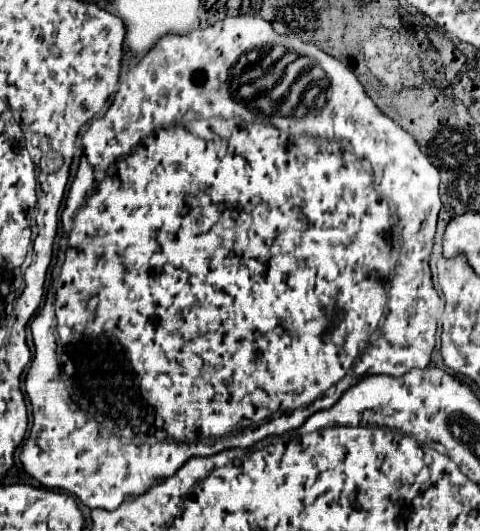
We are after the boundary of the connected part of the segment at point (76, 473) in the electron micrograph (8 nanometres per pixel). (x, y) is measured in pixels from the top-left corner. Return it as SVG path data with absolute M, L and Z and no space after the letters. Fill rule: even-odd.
M228 16L224 20L214 22L212 26L190 32L188 36L164 36L164 40L158 40L158 44L152 46L152 50L142 59L133 62L129 60L127 58L129 67L134 68L130 68L124 75L120 71L116 90L106 100L104 108L92 120L88 120L78 130L78 136L76 136L76 141L80 138L84 152L82 152L80 166L70 186L66 206L62 212L62 230L72 228L68 236L66 260L62 264L62 272L56 284L56 302L54 302L54 288L50 286L42 310L30 324L30 332L34 338L34 358L24 378L24 386L32 404L32 418L34 418L30 436L24 442L22 452L20 452L20 462L26 474L36 478L46 488L66 490L88 508L102 508L102 510L116 510L126 498L136 498L148 492L148 488L172 476L192 456L212 456L230 448L250 448L266 436L284 434L284 432L300 428L306 422L306 418L312 416L314 412L334 406L338 398L364 376L372 376L372 374L402 376L412 368L426 368L430 364L434 342L436 342L434 340L436 326L438 326L436 314L440 308L440 296L432 286L429 266L432 238L436 232L436 218L442 207L440 194L438 194L440 172L420 152L418 142L404 128L400 128L392 118L388 118L366 96L364 86L360 84L356 74L348 66L344 66L340 60L328 56L326 52L318 50L312 44L308 46L300 42L294 44L290 36L276 34L272 24L268 24L260 16L236 16L236 18ZM272 46L284 46L284 48L296 50L298 56L304 56L304 62L300 62L300 66L296 68L298 74L294 74L294 78L298 78L306 70L312 70L318 76L316 84L310 90L306 90L300 100L300 104L308 108L306 116L302 118L280 116L276 108L272 108L270 112L252 112L252 108L244 108L244 104L236 100L236 84L232 84L232 68L236 68L236 64L240 64L244 56L252 56L248 52L258 50L260 56L266 56L268 48ZM316 90L318 90L318 96L322 98L316 98L316 104L314 104L312 94L316 94ZM54 328L58 328L60 348L64 354L64 356L58 356L58 360L56 360ZM350 366L352 366L352 372L346 378L342 378ZM60 370L68 378L68 388L70 388L72 398L90 420L86 420L86 416L74 406ZM100 428L108 430L116 438L124 438L134 444L118 444L120 440L102 438ZM210 438L216 438L216 442L214 444L200 442L200 440L210 440Z

